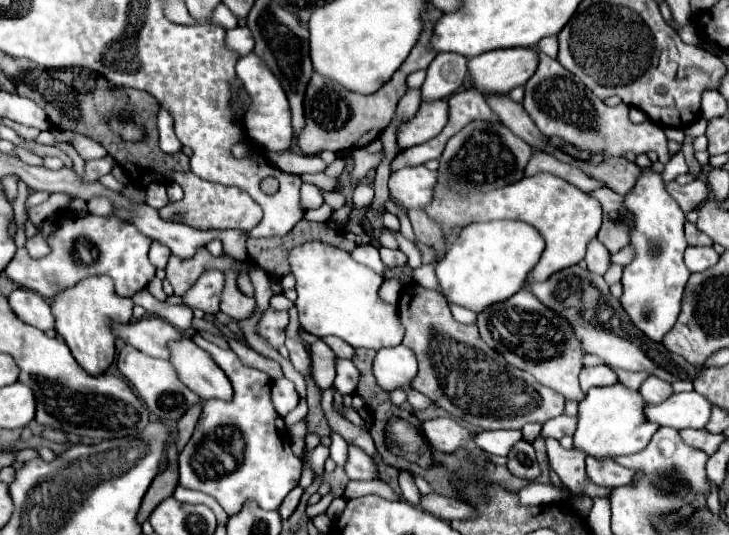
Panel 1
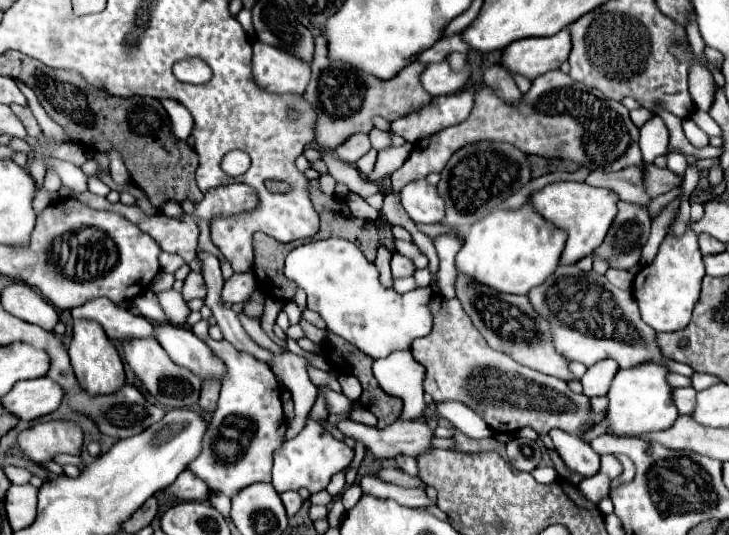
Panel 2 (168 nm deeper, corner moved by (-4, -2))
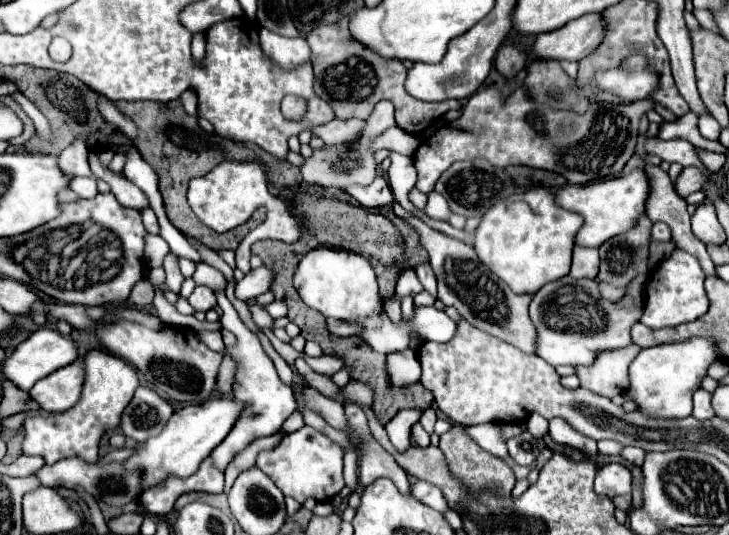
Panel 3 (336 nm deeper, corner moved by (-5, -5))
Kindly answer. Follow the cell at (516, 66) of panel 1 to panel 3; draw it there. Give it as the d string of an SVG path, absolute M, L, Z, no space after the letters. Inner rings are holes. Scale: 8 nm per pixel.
M586 14L554 32L540 34L534 40L532 54L534 58L578 62L602 42L602 36L604 36L604 24L598 18L598 14Z

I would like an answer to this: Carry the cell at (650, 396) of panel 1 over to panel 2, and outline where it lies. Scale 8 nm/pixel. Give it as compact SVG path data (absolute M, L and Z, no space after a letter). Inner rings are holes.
M693 387L675 389L675 391L673 391L673 399L675 399L677 409L679 409L681 415L695 411L695 395L697 395L697 391L695 391Z

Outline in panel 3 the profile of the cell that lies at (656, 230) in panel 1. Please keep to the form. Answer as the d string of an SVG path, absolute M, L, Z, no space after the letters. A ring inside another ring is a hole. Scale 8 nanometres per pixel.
M674 250L662 266L658 266L650 274L650 282L646 286L646 304L644 304L644 314L640 322L648 328L672 328L684 322L692 322L698 316L702 316L708 310L708 296L704 292L704 278L702 266L698 266L698 258L692 254L686 254L684 250Z

